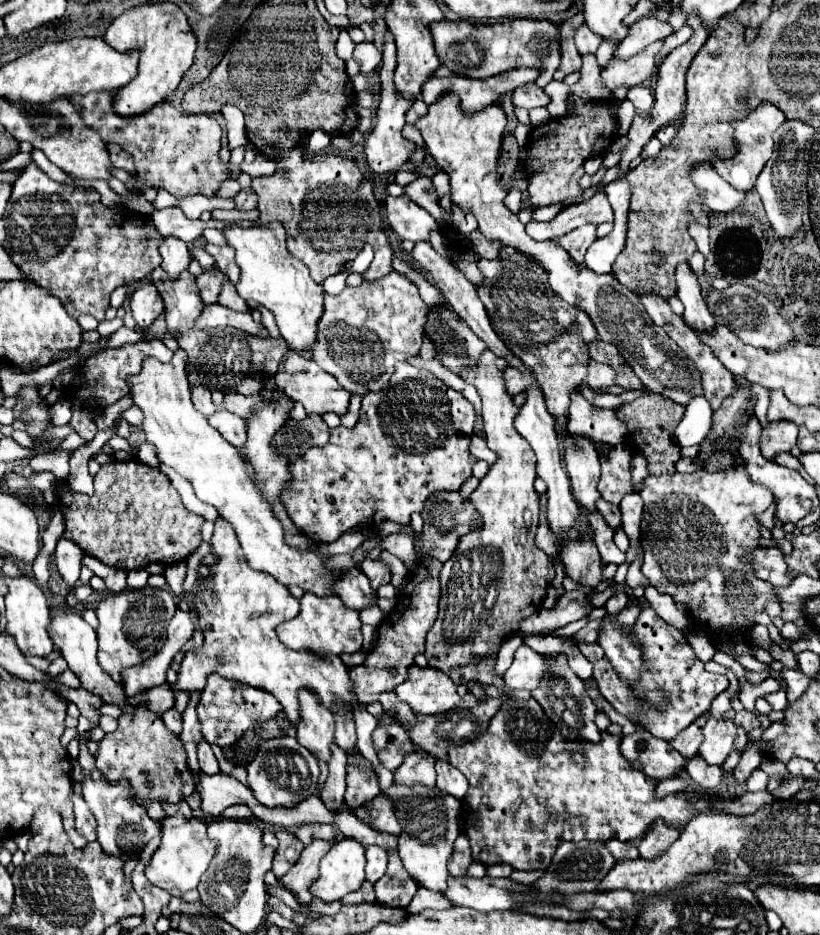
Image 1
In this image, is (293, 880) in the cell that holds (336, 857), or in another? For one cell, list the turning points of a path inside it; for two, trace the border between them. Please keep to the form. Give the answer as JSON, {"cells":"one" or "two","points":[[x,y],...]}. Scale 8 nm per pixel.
{"cells":"two","points":[[313,896],[310,889],[311,884],[318,880],[320,861],[335,845],[335,842]]}

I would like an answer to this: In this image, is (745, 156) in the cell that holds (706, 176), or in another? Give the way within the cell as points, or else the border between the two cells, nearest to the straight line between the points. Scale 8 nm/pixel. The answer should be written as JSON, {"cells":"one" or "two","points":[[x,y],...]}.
{"cells":"two","points":[[711,162],[712,167],[718,172],[720,177],[728,181],[734,189],[745,192]]}

